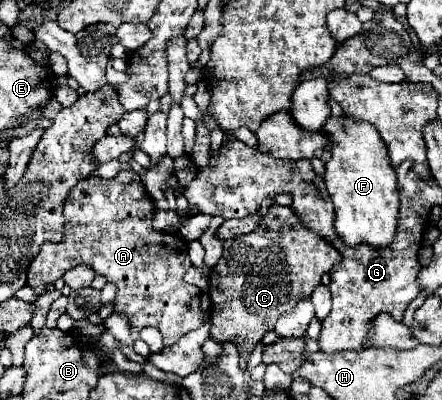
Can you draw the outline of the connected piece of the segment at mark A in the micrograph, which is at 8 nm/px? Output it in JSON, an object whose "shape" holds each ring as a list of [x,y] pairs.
{"shape":[[[121,170],[117,178],[103,180],[89,176],[77,184],[65,202],[63,216],[69,222],[65,240],[59,244],[43,244],[39,256],[31,262],[27,284],[43,294],[47,284],[59,280],[77,264],[87,264],[95,274],[103,274],[117,286],[115,312],[123,312],[131,326],[159,328],[165,346],[175,344],[183,334],[199,328],[201,290],[183,280],[191,268],[187,242],[171,232],[151,230],[155,204],[149,198],[135,170]]]}

